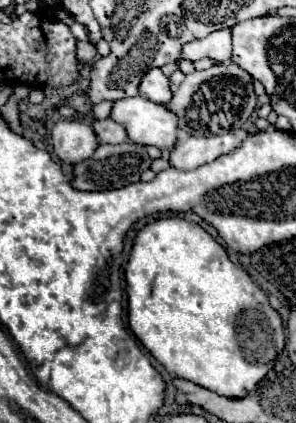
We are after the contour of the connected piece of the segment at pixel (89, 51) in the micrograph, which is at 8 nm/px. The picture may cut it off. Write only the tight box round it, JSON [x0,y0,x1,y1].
[78,41,96,63]

